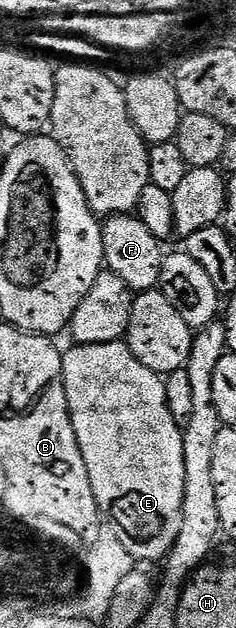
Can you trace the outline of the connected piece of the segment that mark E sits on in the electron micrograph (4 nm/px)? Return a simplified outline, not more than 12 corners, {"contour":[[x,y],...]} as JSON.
{"contour":[[128,342],[61,356],[95,501],[134,559],[179,537],[183,427]]}

